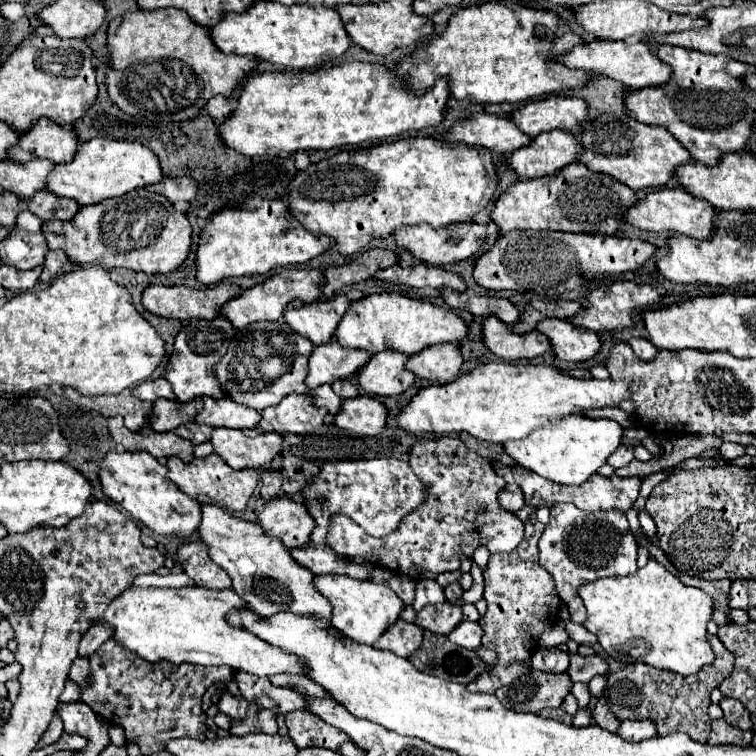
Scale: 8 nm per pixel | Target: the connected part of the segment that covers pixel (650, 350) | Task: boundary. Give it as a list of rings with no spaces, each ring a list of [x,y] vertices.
[[[629,339],[629,345],[633,347],[633,351],[635,351],[635,355],[637,357],[641,357],[643,361],[651,361],[651,359],[655,359],[655,355],[657,355],[657,347],[651,343],[651,341],[647,341],[647,339]]]

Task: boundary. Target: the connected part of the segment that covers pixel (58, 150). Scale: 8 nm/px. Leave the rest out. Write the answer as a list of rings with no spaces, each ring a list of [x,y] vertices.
[[[39,119],[33,129],[21,135],[21,149],[31,157],[45,157],[53,163],[69,163],[77,151],[73,129],[61,127],[49,119]]]

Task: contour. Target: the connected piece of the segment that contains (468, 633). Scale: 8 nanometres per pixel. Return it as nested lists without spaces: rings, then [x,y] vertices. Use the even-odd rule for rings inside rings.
[[[463,621],[447,637],[455,645],[461,645],[465,649],[477,649],[477,647],[481,647],[481,635],[483,635],[483,631],[481,631],[481,627],[477,623]]]

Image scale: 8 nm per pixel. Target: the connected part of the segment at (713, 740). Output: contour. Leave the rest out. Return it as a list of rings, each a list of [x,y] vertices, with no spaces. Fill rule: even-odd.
[[[715,719],[711,721],[711,737],[709,737],[709,745],[751,745],[753,733],[751,731],[741,731],[735,729],[731,725],[727,725],[727,721],[723,719]]]

